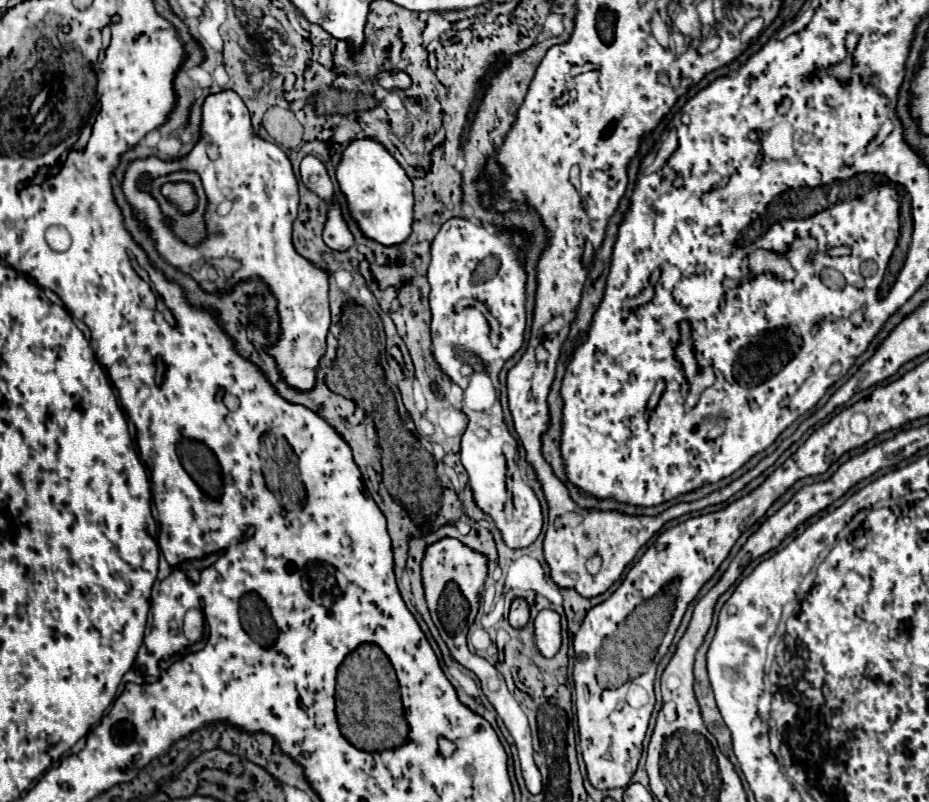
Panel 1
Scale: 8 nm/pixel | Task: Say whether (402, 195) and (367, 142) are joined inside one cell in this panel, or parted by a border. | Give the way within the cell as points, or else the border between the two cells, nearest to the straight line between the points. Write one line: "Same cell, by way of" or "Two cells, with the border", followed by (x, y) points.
Same cell, by way of (372, 173)

